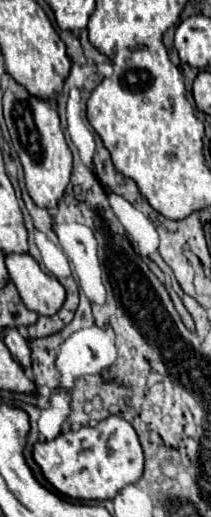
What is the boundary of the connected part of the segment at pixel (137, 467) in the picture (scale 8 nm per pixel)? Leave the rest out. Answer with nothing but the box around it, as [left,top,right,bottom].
[33,416,143,500]

